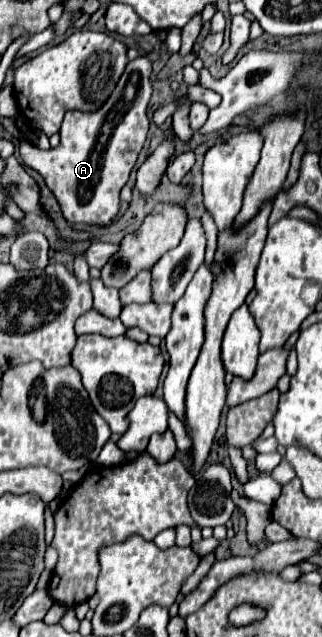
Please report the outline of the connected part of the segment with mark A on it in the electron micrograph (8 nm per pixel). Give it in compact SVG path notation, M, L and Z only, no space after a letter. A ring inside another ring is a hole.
M143 54L137 56L135 60L127 62L125 72L121 74L115 90L111 92L109 100L105 100L105 104L101 108L97 108L97 112L67 112L65 120L61 124L61 142L55 148L43 150L39 146L35 146L29 140L21 140L19 144L19 152L21 158L27 166L31 166L33 170L37 170L47 186L53 190L53 194L57 196L63 216L71 222L71 224L97 224L97 226L107 226L119 212L119 190L125 186L131 168L137 162L139 152L143 150L145 142L147 142L147 132L149 132L149 118L147 118L147 106L149 106L149 98L151 98L151 60Z

